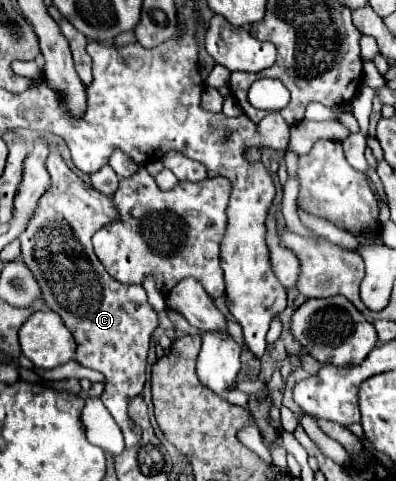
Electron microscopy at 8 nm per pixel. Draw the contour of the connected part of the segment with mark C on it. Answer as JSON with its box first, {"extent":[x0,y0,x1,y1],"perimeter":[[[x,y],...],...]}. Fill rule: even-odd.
{"extent":[18,147,158,447],"perimeter":[[[51,147],[45,167],[52,177],[52,187],[40,199],[38,213],[34,213],[22,237],[18,237],[22,243],[22,259],[38,279],[46,305],[62,317],[72,333],[76,341],[74,359],[82,367],[106,375],[106,389],[100,399],[120,425],[126,447],[134,447],[140,441],[140,429],[128,417],[126,405],[128,399],[140,395],[144,389],[150,335],[158,327],[158,315],[148,303],[142,285],[126,285],[112,279],[94,255],[92,235],[102,229],[102,225],[118,221],[112,197],[92,189],[92,197],[86,199],[86,187],[90,185],[68,169],[54,147]]]}

